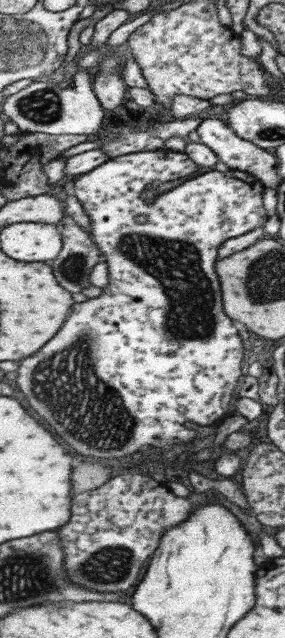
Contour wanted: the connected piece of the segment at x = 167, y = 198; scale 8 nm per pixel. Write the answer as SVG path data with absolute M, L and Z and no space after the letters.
M135 152L130 155L122 155L118 158L111 158L107 163L97 167L93 171L80 176L72 183L74 196L76 196L86 209L91 218L92 233L95 243L99 246L102 254L107 257L110 271L110 284L103 288L100 296L85 300L83 303L75 305L75 315L67 319L67 327L55 335L39 355L31 355L31 359L25 359L18 367L16 373L16 385L25 393L25 399L29 407L41 415L47 425L53 427L53 431L69 445L71 451L87 457L97 457L97 459L119 459L137 453L141 447L150 445L154 447L167 447L167 445L188 445L195 441L199 435L194 426L199 427L214 426L236 413L236 403L238 402L237 390L243 376L243 357L245 357L245 345L243 339L239 337L239 329L235 327L231 316L227 315L224 307L224 295L222 292L222 281L215 271L215 265L220 260L220 247L229 239L245 235L266 225L269 216L264 206L264 191L267 188L260 179L250 178L248 175L237 174L232 171L223 172L211 169L211 173L205 173L197 179L191 179L177 189L171 189L167 193L161 193L155 197L155 201L149 205L147 201L139 199L139 193L133 189L133 169L137 171L137 155Z

